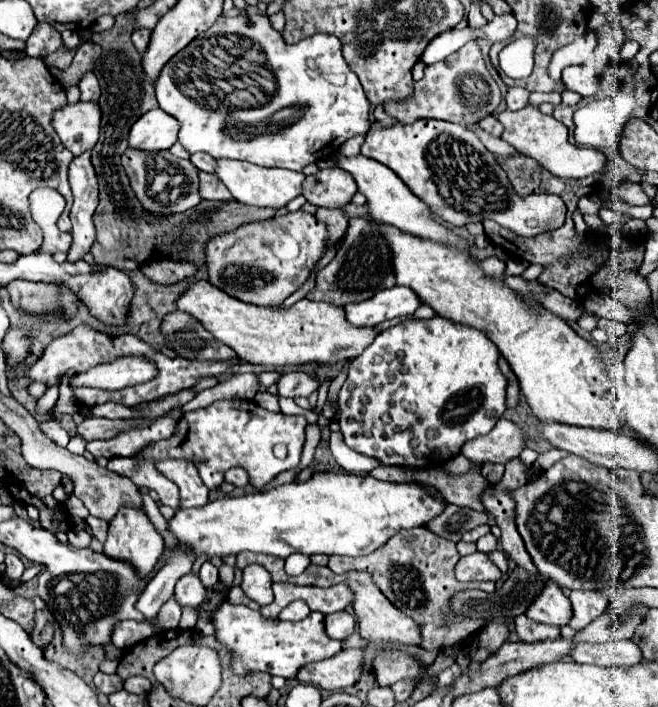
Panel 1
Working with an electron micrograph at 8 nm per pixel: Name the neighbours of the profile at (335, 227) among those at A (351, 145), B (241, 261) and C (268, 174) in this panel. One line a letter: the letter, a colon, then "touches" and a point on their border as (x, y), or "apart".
A: apart
B: touches (326, 227)
C: apart

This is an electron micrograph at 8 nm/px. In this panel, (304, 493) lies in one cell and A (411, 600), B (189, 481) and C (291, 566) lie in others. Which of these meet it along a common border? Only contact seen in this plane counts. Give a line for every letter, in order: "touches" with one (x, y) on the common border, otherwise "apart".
A: touches (379, 547)
B: touches (194, 507)
C: touches (298, 552)

